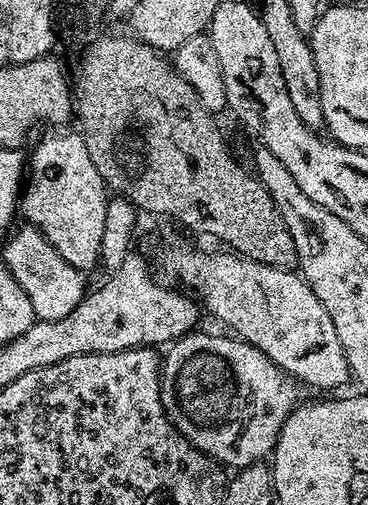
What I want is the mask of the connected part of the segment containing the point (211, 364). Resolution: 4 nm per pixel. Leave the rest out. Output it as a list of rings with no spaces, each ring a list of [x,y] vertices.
[[[227,333],[199,334],[175,340],[162,356],[167,418],[198,451],[224,468],[249,467],[266,460],[275,450],[283,423],[300,402],[296,380],[251,343]]]

